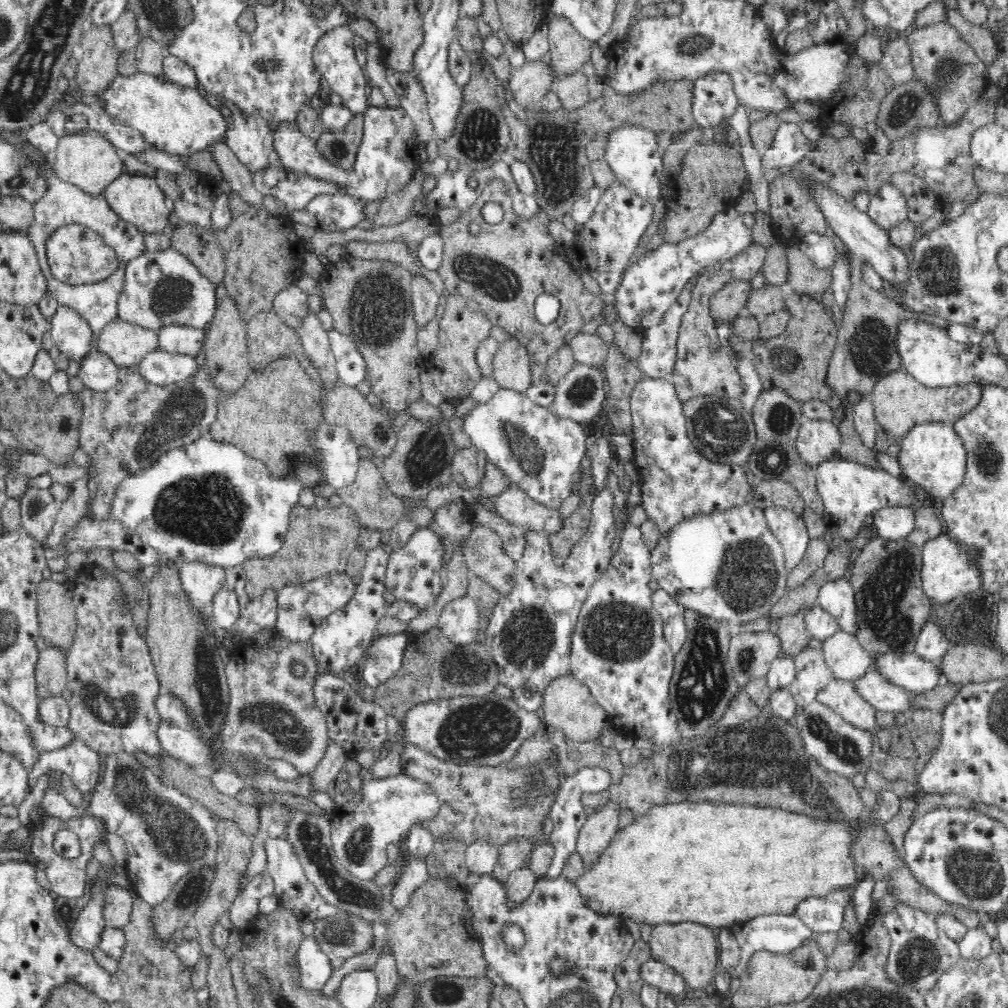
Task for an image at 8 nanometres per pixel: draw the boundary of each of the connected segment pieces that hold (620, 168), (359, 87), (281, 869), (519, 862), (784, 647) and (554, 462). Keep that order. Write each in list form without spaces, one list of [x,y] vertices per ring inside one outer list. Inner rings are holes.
[[[626,124],[612,130],[606,140],[606,154],[603,158],[617,179],[617,184],[623,185],[631,193],[655,202],[661,198],[660,178],[663,175],[662,158],[666,147],[658,142],[658,133],[640,124]]]
[[[348,25],[332,27],[321,36],[316,46],[313,62],[321,76],[330,87],[329,93],[335,93],[342,98],[342,105],[353,115],[364,115],[369,108],[368,81],[365,71],[360,68],[356,59],[353,32]]]
[[[283,837],[268,838],[264,842],[267,863],[265,870],[268,871],[274,882],[274,894],[279,898],[280,904],[294,911],[302,920],[312,920],[316,917],[330,913],[330,905],[318,894],[316,887],[308,880],[294,852],[294,847]]]
[[[524,841],[508,842],[500,846],[499,857],[495,869],[491,872],[491,878],[499,882],[502,887],[510,874],[527,866],[531,850],[531,844]]]
[[[804,610],[792,615],[776,618],[768,630],[779,638],[781,652],[795,656],[808,646],[811,637],[803,624]]]
[[[498,389],[490,400],[476,402],[476,406],[460,418],[460,429],[472,442],[472,449],[484,452],[487,464],[499,470],[510,484],[524,491],[540,504],[556,507],[577,490],[584,489],[580,460],[586,453],[587,429],[571,418],[558,417],[549,407],[538,406],[526,393],[510,389]]]

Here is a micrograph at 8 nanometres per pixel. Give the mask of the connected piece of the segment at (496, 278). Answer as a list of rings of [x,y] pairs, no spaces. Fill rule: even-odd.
[[[493,178],[481,190],[475,202],[467,210],[462,210],[458,220],[443,227],[438,225],[435,234],[442,239],[443,257],[437,271],[448,292],[452,295],[475,299],[481,305],[493,326],[502,326],[512,335],[512,338],[517,339],[518,342],[523,343],[528,348],[534,366],[534,369],[532,369],[533,382],[542,383],[548,381],[544,371],[547,358],[550,358],[563,345],[568,344],[572,338],[581,332],[584,325],[594,322],[594,318],[602,318],[603,308],[606,321],[610,324],[616,321],[617,312],[611,302],[606,305],[602,298],[584,287],[579,273],[570,268],[570,258],[566,258],[567,248],[565,246],[558,246],[558,254],[553,254],[555,241],[549,234],[550,216],[539,208],[538,212],[528,222],[522,217],[517,217],[512,209],[511,194],[511,187],[506,184],[505,180]],[[489,201],[500,204],[503,209],[503,218],[497,224],[490,225],[480,213],[484,204]],[[468,224],[480,226],[480,231],[477,234],[472,234],[468,229]],[[544,294],[552,294],[561,302],[558,318],[556,322],[552,322],[550,325],[542,325],[542,322],[538,322],[538,317],[535,314],[535,300],[537,296]]]

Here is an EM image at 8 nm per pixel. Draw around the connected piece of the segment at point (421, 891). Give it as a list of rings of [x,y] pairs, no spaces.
[[[429,876],[409,898],[400,916],[389,923],[384,936],[372,938],[372,944],[361,955],[346,959],[338,970],[332,969],[328,980],[319,991],[324,999],[337,999],[342,980],[360,970],[374,971],[376,962],[389,952],[396,960],[398,988],[404,985],[418,985],[429,978],[437,977],[486,977],[487,960],[483,954],[482,942],[473,930],[473,912],[467,906],[464,890],[455,891],[446,880]]]

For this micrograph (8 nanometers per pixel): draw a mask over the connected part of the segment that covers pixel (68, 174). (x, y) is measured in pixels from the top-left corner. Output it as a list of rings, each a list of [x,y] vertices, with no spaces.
[[[86,130],[59,137],[51,155],[57,178],[88,194],[98,194],[123,174],[122,154],[100,132]]]

